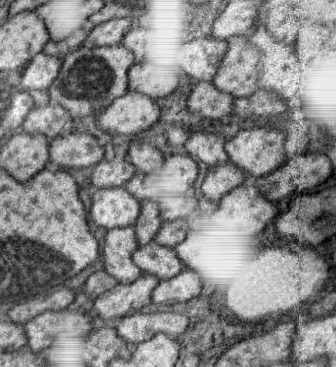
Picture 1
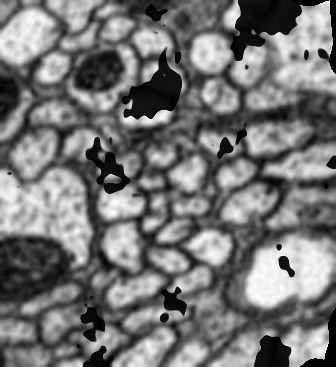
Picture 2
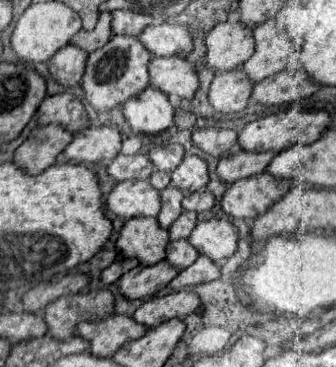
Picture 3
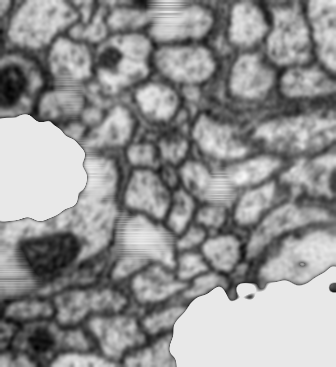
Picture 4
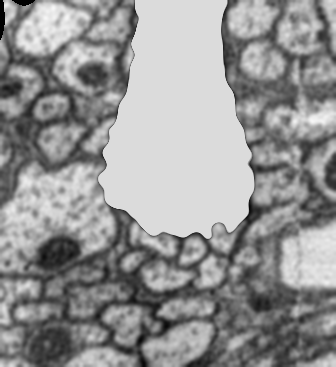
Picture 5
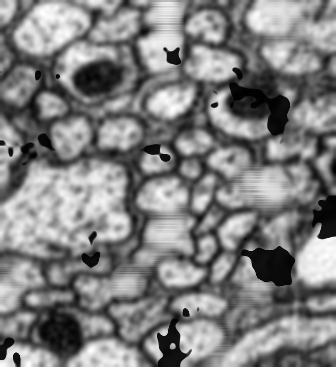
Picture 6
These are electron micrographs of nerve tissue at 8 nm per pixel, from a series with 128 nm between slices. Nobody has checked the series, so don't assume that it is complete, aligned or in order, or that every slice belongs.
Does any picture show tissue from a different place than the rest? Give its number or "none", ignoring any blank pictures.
none

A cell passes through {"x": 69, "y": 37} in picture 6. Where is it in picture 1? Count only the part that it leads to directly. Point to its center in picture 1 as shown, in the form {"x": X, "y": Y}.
{"x": 8, "y": 50}

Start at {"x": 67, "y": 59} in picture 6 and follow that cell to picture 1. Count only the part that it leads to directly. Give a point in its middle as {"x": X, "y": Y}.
{"x": 43, "y": 70}

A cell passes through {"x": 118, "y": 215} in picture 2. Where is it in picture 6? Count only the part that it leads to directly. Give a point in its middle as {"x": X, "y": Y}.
{"x": 166, "y": 196}

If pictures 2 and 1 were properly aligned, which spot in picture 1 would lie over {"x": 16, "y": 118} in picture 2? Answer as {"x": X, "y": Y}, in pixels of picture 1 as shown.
{"x": 15, "y": 120}

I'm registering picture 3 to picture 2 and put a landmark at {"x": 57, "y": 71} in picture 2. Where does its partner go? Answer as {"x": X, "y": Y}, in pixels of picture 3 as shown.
{"x": 61, "y": 70}

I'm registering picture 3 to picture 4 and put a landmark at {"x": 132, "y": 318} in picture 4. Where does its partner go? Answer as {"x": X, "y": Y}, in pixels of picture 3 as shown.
{"x": 136, "y": 307}

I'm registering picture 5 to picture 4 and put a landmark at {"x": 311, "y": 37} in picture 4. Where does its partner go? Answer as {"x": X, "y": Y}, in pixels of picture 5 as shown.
{"x": 314, "y": 34}

